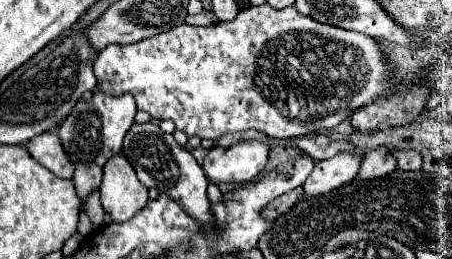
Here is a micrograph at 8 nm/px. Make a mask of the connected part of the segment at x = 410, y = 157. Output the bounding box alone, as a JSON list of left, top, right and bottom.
[395,149,421,171]

